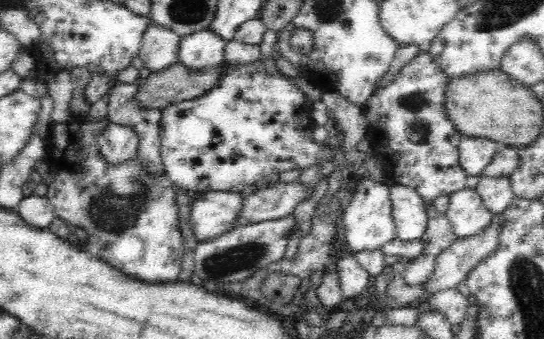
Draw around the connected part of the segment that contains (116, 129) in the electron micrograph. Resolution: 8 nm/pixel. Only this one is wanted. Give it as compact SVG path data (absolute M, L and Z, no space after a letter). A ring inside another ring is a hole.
M109 121L98 135L96 147L104 159L117 166L136 158L138 136L134 130Z

